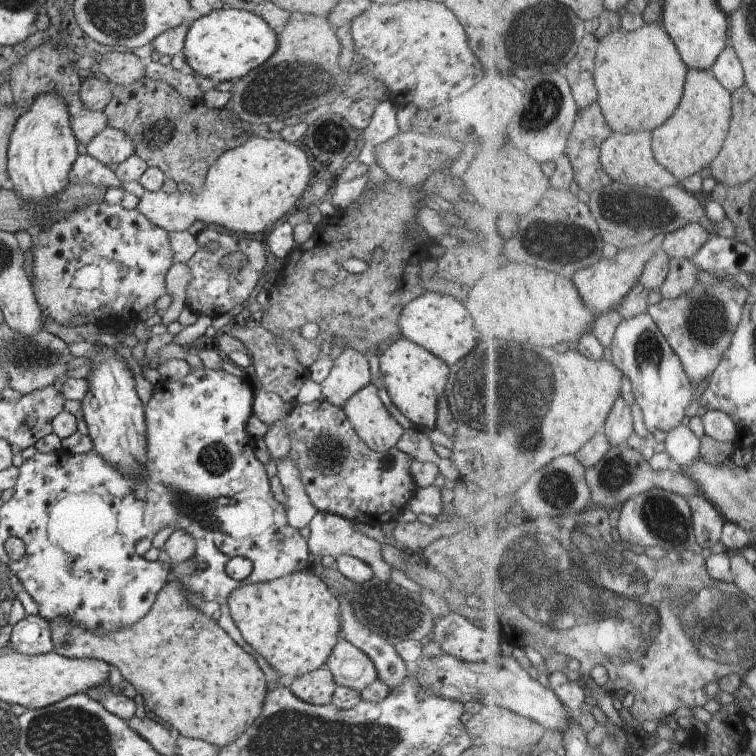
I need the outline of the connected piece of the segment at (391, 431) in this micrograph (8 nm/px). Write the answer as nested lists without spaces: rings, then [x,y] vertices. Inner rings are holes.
[[[368,383],[355,392],[343,406],[344,412],[354,428],[354,432],[364,441],[364,444],[383,453],[396,447],[404,429],[390,415],[380,397],[378,389]]]

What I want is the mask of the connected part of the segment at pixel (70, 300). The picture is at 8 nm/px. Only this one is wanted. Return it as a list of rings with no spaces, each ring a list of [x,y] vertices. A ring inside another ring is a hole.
[[[100,198],[97,202],[93,202],[89,205],[83,205],[72,212],[68,212],[64,218],[56,220],[56,222],[50,222],[49,225],[43,226],[39,233],[33,231],[32,239],[34,246],[32,246],[33,265],[32,272],[34,275],[34,296],[38,301],[38,306],[42,310],[42,324],[44,325],[47,318],[51,318],[54,322],[63,326],[72,326],[70,319],[72,316],[83,315],[87,318],[86,324],[95,324],[102,328],[114,328],[117,331],[122,331],[121,328],[127,326],[127,324],[136,324],[139,321],[139,312],[156,304],[156,301],[167,293],[166,290],[166,275],[168,270],[172,268],[174,264],[174,252],[172,252],[172,244],[170,244],[170,232],[165,231],[152,224],[150,220],[144,214],[138,212],[138,208],[125,209],[122,205],[111,205],[106,202],[104,198]],[[110,218],[118,218],[118,226],[110,226]]]

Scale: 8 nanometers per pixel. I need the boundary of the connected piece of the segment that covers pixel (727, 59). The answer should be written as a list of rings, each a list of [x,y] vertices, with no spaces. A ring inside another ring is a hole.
[[[731,44],[718,59],[713,71],[732,92],[747,85],[747,70],[736,47]]]

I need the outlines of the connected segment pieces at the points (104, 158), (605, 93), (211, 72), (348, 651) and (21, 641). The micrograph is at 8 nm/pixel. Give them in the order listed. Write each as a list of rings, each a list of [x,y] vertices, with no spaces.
[[[107,126],[88,146],[81,147],[81,150],[110,167],[113,164],[119,165],[132,156],[136,146],[134,146],[134,140],[126,132]]]
[[[662,21],[640,30],[621,28],[601,39],[596,71],[602,104],[618,133],[655,131],[666,124],[683,103],[691,66]]]
[[[232,7],[201,16],[187,31],[183,55],[194,74],[216,82],[244,78],[248,72],[264,64],[278,48],[278,31],[259,15]]]
[[[345,638],[338,640],[326,664],[337,685],[357,691],[364,690],[378,679],[372,660]]]
[[[39,614],[27,615],[14,626],[10,646],[26,656],[54,651],[50,622]]]

